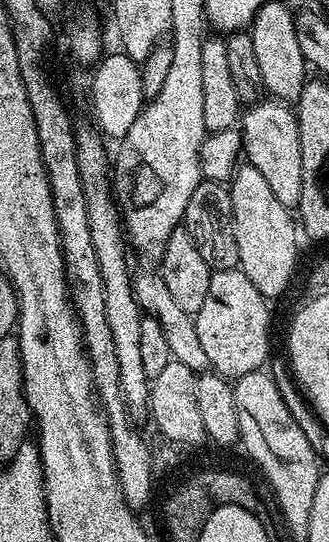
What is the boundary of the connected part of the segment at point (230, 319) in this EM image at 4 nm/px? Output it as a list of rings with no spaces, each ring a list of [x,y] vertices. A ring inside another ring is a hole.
[[[238,269],[233,271],[212,271],[211,280],[209,281],[209,294],[206,295],[205,301],[201,304],[201,309],[195,315],[195,324],[197,325],[197,337],[201,340],[201,349],[205,349],[205,357],[209,364],[210,370],[216,375],[222,375],[224,379],[232,381],[245,377],[245,373],[253,373],[264,366],[263,362],[267,359],[267,350],[271,347],[271,335],[267,330],[271,327],[271,315],[267,312],[269,307],[268,300],[264,299],[261,293],[257,293],[257,288],[253,286],[253,281],[245,277],[245,273]]]

